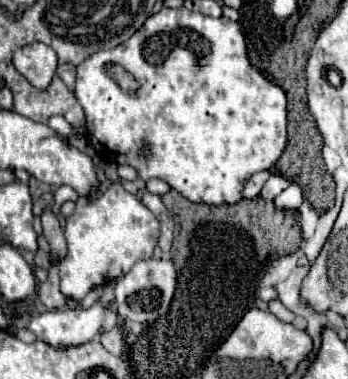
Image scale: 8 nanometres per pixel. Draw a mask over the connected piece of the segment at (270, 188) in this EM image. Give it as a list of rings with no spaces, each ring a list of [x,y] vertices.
[[[270,175],[270,179],[264,183],[260,195],[262,195],[264,199],[274,199],[274,197],[276,197],[282,189],[286,189],[288,185],[290,185],[288,179],[284,179],[284,177],[280,177],[280,175]]]

